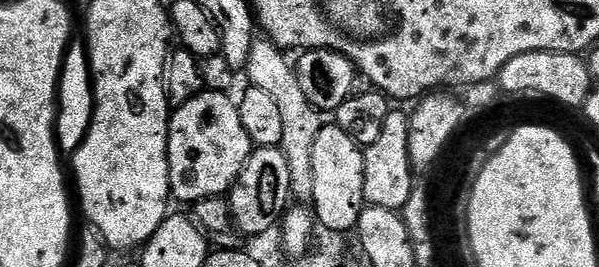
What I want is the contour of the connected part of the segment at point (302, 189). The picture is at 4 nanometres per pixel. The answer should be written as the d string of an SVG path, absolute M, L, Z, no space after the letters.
M256 38L250 46L249 62L246 67L248 74L247 83L251 87L264 91L274 97L278 111L282 117L282 142L280 149L286 154L286 162L290 162L290 186L292 196L301 205L311 205L314 194L314 138L324 129L325 121L321 113L302 94L298 86L296 69L293 61L287 60L285 49L280 48L275 42L267 38Z

